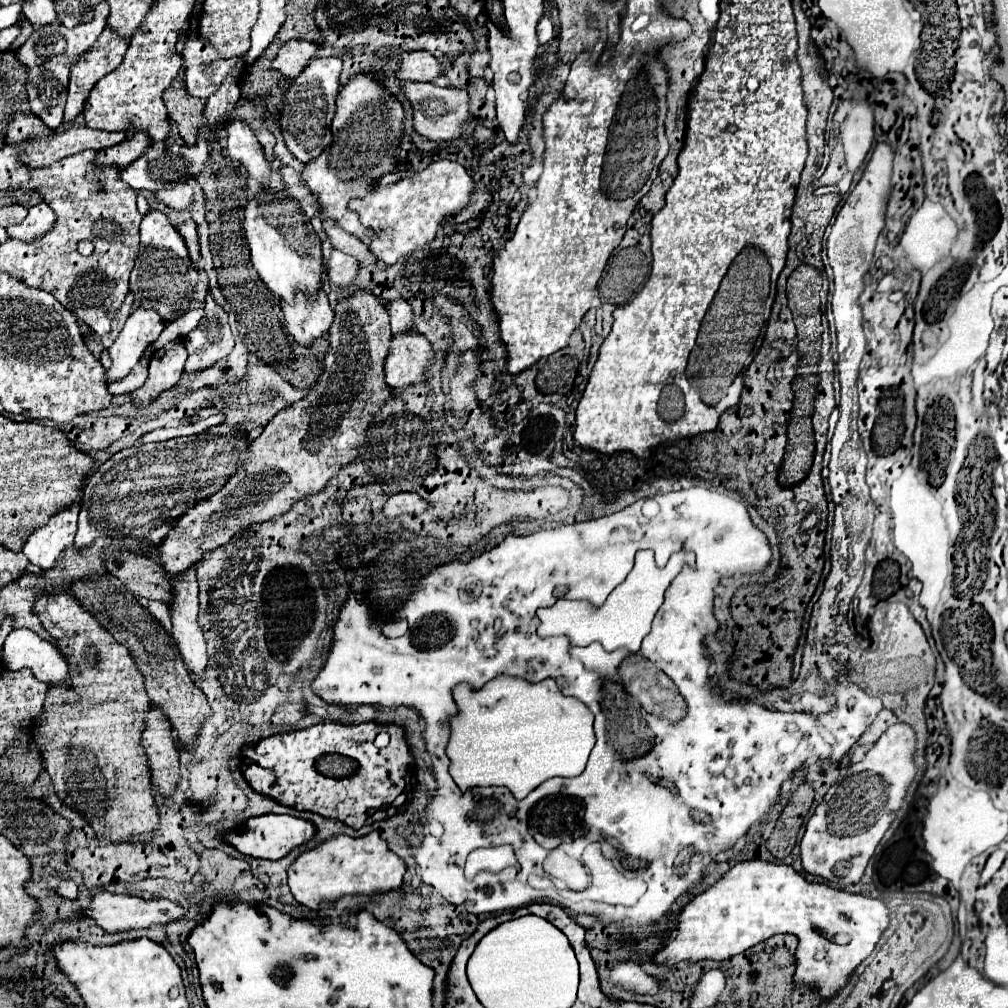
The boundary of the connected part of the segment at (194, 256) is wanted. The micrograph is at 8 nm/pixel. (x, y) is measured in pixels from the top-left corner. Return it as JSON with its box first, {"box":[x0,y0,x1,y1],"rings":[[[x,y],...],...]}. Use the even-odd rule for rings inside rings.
{"box":[177,218,201,264],"rings":[[[193,218],[185,220],[183,224],[177,226],[179,234],[185,238],[185,244],[187,244],[187,250],[189,250],[189,256],[191,260],[197,264],[201,260],[201,252],[199,252],[199,236],[197,236],[197,224],[193,222]]]}

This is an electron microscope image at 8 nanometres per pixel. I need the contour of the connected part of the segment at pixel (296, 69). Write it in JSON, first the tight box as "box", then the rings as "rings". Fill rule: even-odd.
{"box":[273,40,319,78],"rings":[[[305,40],[287,42],[273,60],[273,68],[285,74],[287,78],[297,78],[305,70],[305,64],[309,64],[317,52],[319,46],[313,42],[305,42]]]}

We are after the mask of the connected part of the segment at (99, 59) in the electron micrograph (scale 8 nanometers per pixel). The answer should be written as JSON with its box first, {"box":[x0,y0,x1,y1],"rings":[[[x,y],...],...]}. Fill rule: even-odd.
{"box":[63,28,129,126],"rings":[[[105,28],[97,38],[95,46],[91,46],[91,50],[79,58],[69,80],[69,96],[65,104],[63,126],[69,126],[83,112],[95,82],[123,62],[127,48],[129,48],[127,38],[121,38],[113,34],[111,28]]]}

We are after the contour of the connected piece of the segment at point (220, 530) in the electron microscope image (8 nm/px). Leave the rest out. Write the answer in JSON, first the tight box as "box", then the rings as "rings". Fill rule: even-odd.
{"box":[159,290,393,574],"rings":[[[357,290],[343,302],[335,306],[335,322],[329,330],[331,346],[325,354],[323,374],[319,376],[315,388],[299,402],[287,406],[277,412],[269,424],[263,428],[261,436],[251,444],[251,462],[241,466],[233,478],[229,478],[227,486],[223,486],[217,494],[199,502],[193,510],[175,520],[167,538],[159,546],[159,558],[163,562],[163,570],[169,574],[183,572],[189,566],[195,566],[201,556],[209,554],[209,550],[217,550],[217,546],[225,546],[231,538],[239,534],[245,526],[253,526],[259,522],[267,522],[269,518],[277,518],[285,514],[295,502],[305,500],[311,494],[319,494],[325,490],[327,482],[343,468],[351,466],[359,456],[361,446],[367,442],[367,430],[373,416],[391,400],[393,392],[385,382],[383,364],[389,352],[389,344],[393,340],[389,328],[389,312],[385,304],[365,290]]]}

